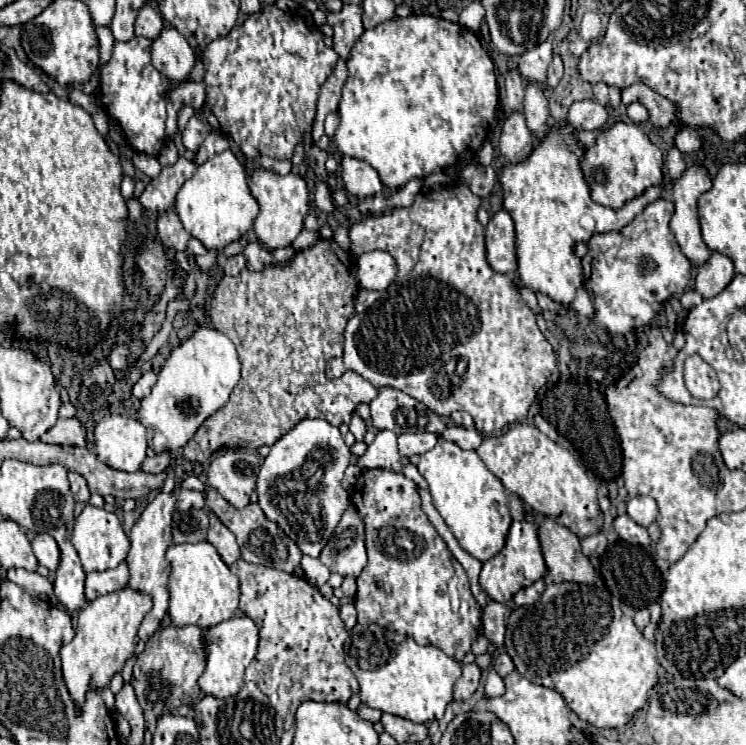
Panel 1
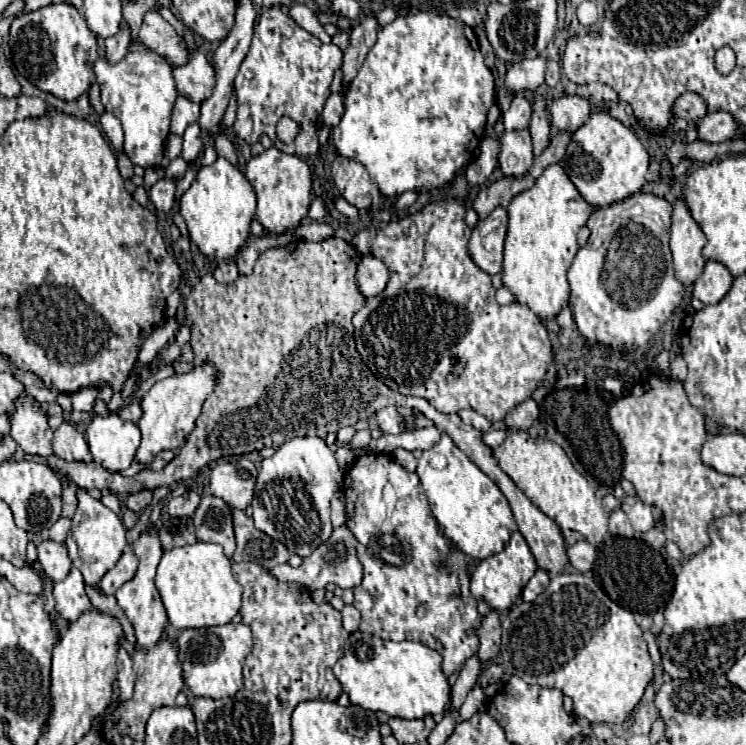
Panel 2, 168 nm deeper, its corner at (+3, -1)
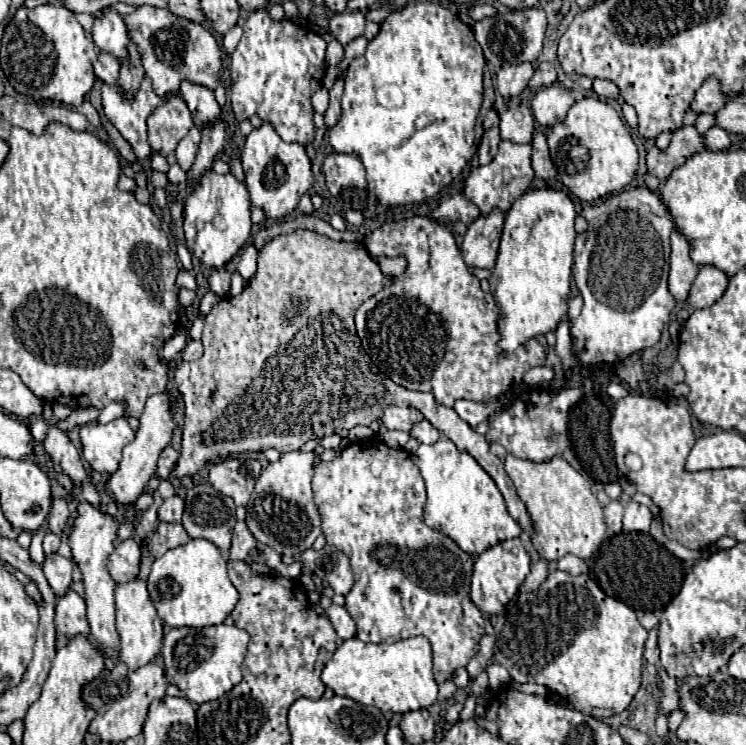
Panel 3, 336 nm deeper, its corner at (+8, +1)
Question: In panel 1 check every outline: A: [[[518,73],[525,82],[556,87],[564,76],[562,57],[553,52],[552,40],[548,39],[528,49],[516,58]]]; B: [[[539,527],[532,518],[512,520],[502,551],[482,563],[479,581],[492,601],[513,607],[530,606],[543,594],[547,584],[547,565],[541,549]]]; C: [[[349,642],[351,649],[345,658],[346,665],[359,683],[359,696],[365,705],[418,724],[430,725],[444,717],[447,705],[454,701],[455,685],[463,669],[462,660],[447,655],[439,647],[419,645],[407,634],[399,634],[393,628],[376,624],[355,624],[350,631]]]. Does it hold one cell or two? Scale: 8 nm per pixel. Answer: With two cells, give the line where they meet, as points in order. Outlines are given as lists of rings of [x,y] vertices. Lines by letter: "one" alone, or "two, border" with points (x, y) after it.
A: two, border (553, 52), (546, 70), (545, 84)
B: two, border (545, 579), (539, 578), (528, 586), (521, 588), (512, 597), (511, 603)
C: one

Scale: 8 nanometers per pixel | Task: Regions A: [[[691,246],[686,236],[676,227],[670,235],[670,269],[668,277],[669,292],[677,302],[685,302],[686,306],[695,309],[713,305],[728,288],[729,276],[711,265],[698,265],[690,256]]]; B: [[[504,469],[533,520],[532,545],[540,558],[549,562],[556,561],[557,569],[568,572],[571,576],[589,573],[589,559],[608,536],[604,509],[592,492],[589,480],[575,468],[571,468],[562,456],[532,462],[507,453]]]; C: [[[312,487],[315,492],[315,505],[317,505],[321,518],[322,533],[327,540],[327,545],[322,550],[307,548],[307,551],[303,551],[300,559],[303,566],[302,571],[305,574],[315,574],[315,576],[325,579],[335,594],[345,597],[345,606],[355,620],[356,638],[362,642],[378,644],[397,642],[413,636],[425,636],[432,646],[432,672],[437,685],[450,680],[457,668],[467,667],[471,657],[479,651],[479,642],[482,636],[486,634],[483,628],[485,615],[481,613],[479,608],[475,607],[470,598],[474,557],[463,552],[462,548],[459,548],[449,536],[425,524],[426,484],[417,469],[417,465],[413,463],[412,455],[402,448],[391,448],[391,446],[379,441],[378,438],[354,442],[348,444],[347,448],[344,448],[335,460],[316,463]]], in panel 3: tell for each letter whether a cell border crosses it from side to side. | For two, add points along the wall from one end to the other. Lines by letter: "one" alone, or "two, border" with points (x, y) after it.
A: two, border (700, 265), (692, 283), (685, 301)
B: two, border (556, 561), (567, 553), (573, 553), (588, 561)
C: two, border (327, 544), (338, 547), (349, 560), (353, 574), (353, 583), (345, 596)

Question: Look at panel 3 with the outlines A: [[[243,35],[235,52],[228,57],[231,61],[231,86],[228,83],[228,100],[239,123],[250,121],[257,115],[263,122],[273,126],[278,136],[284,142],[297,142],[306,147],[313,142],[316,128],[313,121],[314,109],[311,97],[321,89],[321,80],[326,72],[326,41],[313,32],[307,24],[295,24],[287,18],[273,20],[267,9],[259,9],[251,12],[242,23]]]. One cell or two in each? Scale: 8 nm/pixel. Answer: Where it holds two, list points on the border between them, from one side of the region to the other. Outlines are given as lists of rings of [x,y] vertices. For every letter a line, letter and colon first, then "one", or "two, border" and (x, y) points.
A: one

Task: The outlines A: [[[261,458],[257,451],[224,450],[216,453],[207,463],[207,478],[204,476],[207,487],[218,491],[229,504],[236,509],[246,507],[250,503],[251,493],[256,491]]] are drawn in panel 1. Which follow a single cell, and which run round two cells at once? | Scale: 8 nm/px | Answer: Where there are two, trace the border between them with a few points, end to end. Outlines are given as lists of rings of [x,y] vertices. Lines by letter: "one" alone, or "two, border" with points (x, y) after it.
A: one

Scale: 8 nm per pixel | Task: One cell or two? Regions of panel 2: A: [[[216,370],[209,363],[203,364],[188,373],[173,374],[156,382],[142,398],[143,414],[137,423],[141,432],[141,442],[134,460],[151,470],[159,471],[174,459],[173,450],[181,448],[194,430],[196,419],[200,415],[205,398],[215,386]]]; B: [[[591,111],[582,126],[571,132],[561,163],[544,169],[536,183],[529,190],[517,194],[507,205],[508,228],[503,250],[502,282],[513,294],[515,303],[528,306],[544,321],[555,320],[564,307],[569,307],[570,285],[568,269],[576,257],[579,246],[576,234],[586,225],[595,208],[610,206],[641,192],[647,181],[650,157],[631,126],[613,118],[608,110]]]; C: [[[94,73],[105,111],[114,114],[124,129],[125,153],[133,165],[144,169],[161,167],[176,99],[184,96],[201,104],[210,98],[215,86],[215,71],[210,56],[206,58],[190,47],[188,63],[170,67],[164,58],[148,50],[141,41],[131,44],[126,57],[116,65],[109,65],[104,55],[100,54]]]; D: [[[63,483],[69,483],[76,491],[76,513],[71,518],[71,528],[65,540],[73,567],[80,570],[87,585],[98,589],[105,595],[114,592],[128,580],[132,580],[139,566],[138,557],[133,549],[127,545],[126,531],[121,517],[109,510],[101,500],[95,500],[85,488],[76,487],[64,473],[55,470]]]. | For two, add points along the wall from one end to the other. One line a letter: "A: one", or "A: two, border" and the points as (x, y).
A: two, border (172, 451), (163, 449), (151, 461), (149, 466)
B: two, border (561, 163), (560, 165), (571, 183), (594, 209)
C: two, border (172, 67), (171, 71), (179, 95)
D: two, border (127, 545), (115, 563), (99, 580), (98, 588)

